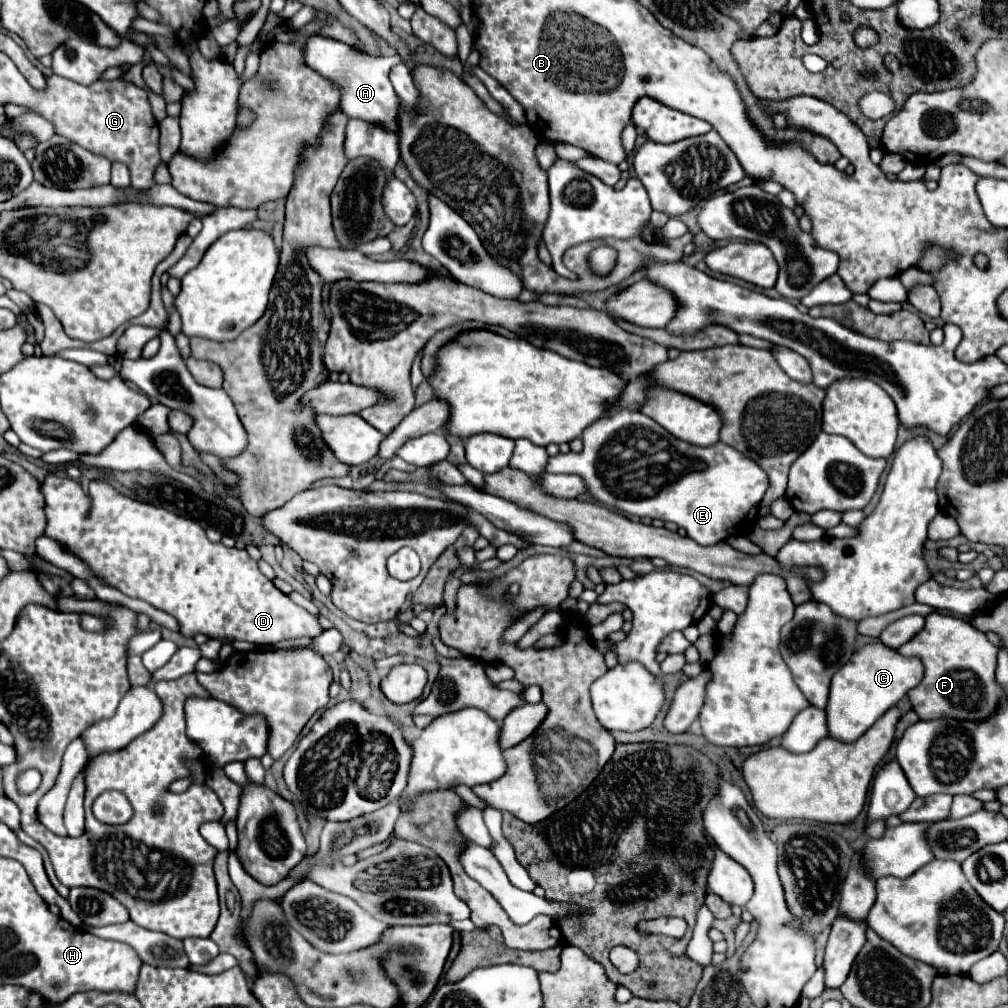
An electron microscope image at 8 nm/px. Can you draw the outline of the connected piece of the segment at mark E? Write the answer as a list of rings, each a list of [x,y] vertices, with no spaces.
[[[620,410],[600,418],[592,424],[592,428],[584,430],[582,440],[584,450],[580,454],[568,452],[550,456],[546,470],[550,474],[568,472],[582,476],[588,484],[588,492],[604,506],[614,508],[626,516],[650,516],[664,522],[674,522],[702,546],[712,546],[726,540],[728,536],[752,532],[758,504],[768,490],[768,474],[732,446],[724,442],[716,442],[712,446],[688,444],[666,432],[648,416],[634,410]]]

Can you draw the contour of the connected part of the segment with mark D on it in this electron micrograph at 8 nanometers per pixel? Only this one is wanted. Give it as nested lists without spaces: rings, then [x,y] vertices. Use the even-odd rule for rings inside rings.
[[[48,476],[42,482],[42,492],[46,498],[44,512],[48,518],[46,536],[82,558],[102,582],[118,588],[130,598],[146,600],[154,608],[174,616],[186,638],[206,634],[224,642],[246,640],[256,646],[270,646],[284,638],[316,636],[322,632],[318,618],[276,590],[272,580],[268,580],[258,570],[258,564],[248,556],[246,550],[226,548],[220,542],[210,542],[204,534],[204,528],[194,520],[176,516],[164,508],[140,500],[126,498],[108,482],[90,482],[88,492],[84,492],[82,486],[72,478]]]

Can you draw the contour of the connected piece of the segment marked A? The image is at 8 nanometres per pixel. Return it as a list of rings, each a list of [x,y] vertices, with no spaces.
[[[312,36],[306,46],[306,64],[320,72],[322,76],[330,78],[342,88],[342,112],[348,118],[358,118],[368,124],[376,124],[388,132],[398,134],[398,96],[388,80],[388,72],[394,64],[400,62],[400,56],[378,58],[372,54],[364,54],[358,50],[350,50],[346,44]]]

